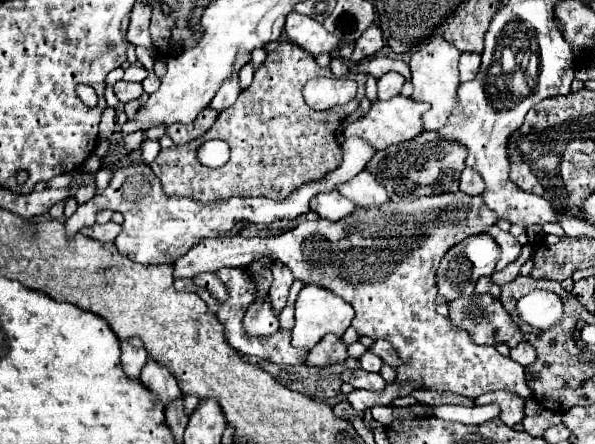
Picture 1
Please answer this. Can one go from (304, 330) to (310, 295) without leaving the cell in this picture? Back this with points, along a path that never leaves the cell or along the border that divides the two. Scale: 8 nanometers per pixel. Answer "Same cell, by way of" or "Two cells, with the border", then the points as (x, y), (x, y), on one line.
Same cell, by way of (308, 313)

